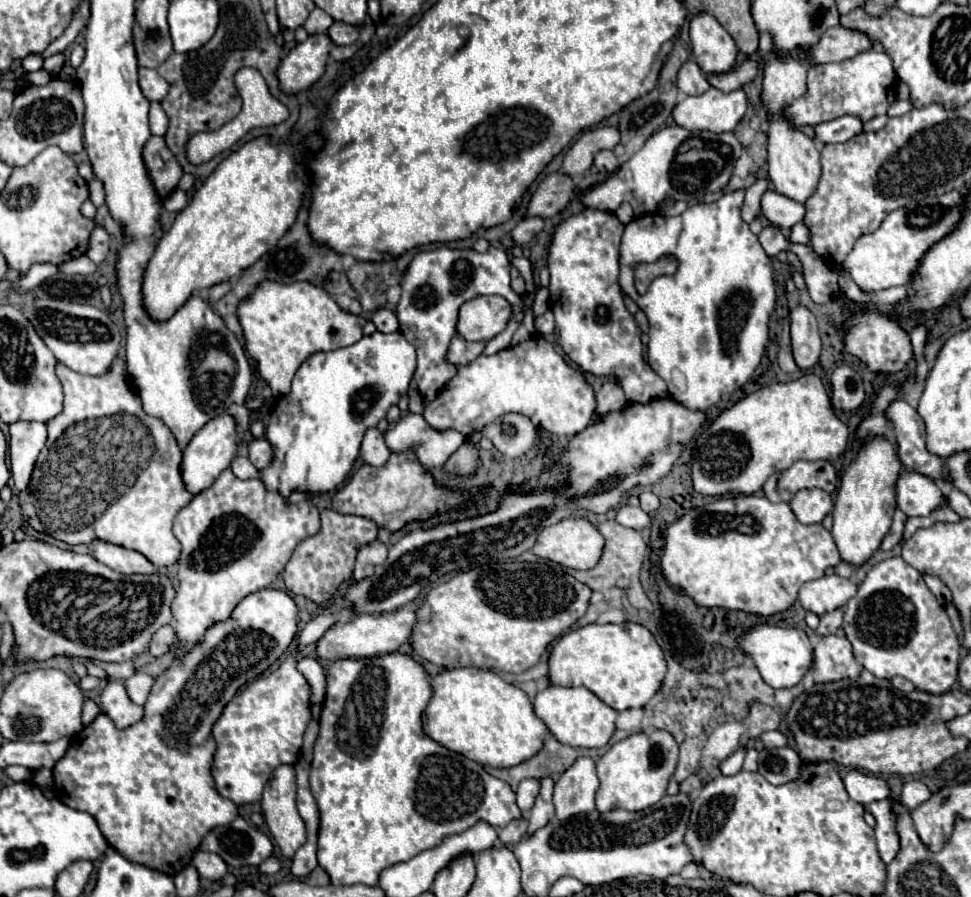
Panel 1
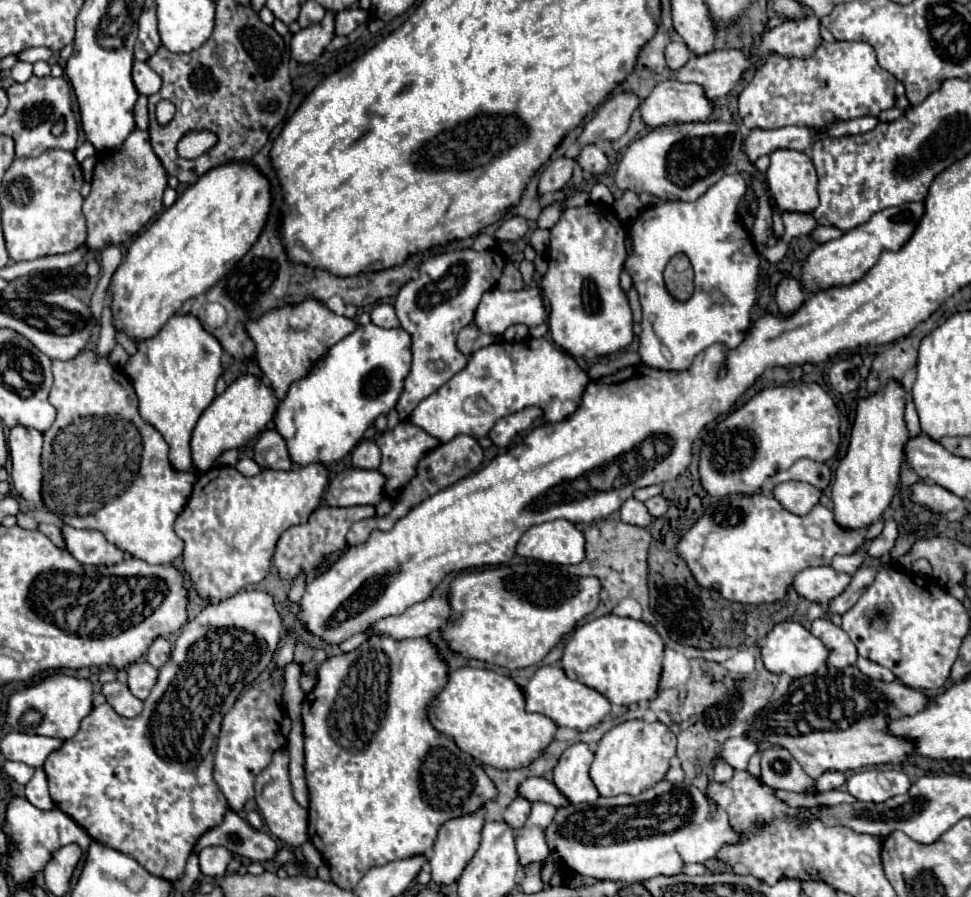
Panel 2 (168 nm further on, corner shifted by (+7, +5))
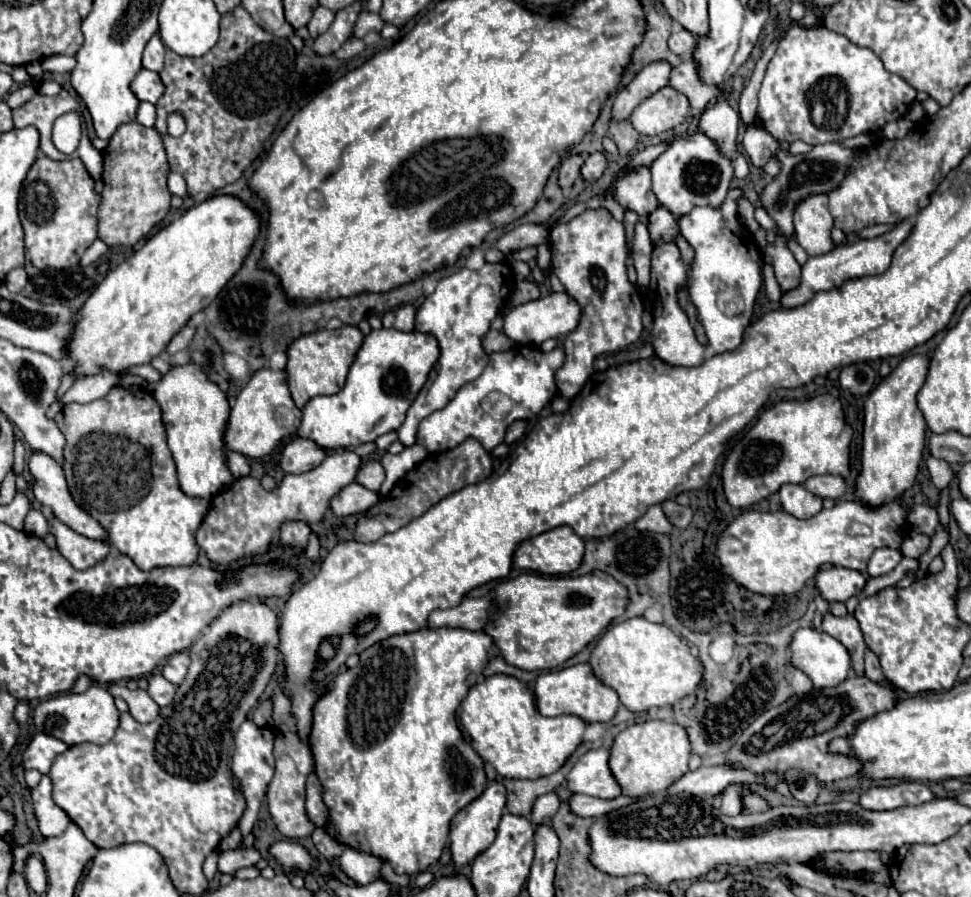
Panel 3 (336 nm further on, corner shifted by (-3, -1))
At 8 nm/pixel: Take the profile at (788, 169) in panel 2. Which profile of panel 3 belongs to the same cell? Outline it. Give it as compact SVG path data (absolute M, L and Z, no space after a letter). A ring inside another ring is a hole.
M810 196L810 200L798 204L794 212L794 226L796 240L804 250L808 250L808 256L826 254L834 248L830 236L834 222L828 212L828 196Z

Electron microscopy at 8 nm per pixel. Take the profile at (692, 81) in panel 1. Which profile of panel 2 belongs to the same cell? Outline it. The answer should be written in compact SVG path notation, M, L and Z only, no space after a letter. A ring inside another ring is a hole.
M670 42L666 46L666 62L672 72L678 72L690 60L690 50L684 42Z

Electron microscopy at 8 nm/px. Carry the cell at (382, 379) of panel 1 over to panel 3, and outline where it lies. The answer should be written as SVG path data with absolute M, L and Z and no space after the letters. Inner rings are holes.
M372 330L350 366L346 386L334 396L316 396L302 410L300 438L314 440L326 450L338 446L358 446L374 442L378 436L398 430L406 418L406 410L428 380L430 370L438 362L440 346L432 334ZM412 398L412 400L410 400ZM410 400L410 402L408 402Z

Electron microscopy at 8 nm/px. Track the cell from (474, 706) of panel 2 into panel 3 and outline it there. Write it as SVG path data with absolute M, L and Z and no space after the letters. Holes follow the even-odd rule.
M496 674L474 688L462 700L458 720L472 740L474 750L504 778L542 778L558 772L580 746L586 722L580 716L546 718L534 704L534 692L514 676Z

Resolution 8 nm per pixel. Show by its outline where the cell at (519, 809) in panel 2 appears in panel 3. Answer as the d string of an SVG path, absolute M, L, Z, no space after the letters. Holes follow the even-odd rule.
M550 792L550 794L540 796L534 804L534 810L532 810L532 822L534 824L548 824L552 820L552 816L558 812L558 808L560 808L558 794Z

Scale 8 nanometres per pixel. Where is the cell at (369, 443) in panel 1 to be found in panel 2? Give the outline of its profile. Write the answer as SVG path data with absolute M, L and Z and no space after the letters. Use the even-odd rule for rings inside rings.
M362 440L354 450L352 450L352 466L372 470L380 466L380 448L376 446L374 440Z

